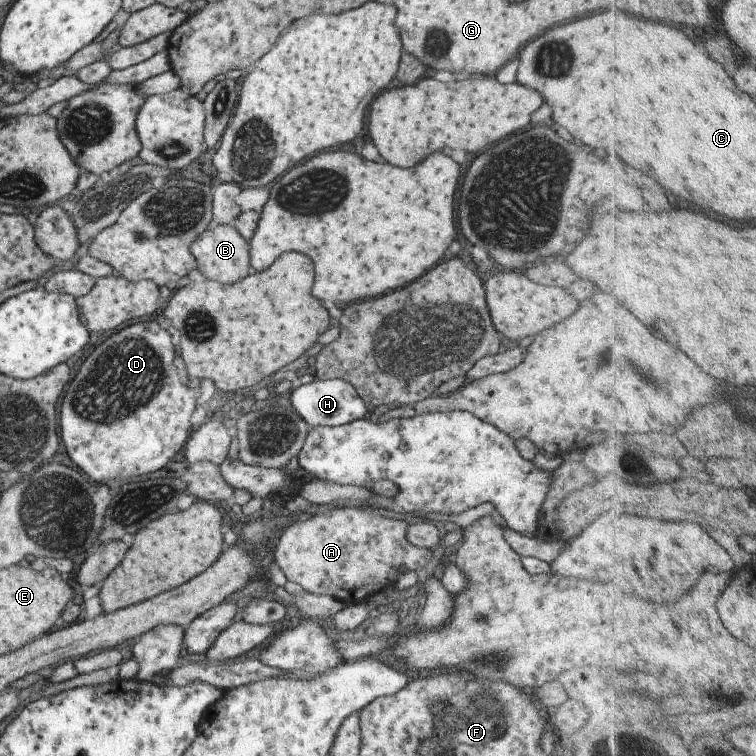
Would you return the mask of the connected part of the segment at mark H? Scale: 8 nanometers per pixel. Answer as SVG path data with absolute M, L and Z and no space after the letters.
M315 379L311 383L300 385L289 391L289 402L293 411L309 426L334 427L361 419L365 414L365 403L357 396L355 389L347 381L341 379Z

